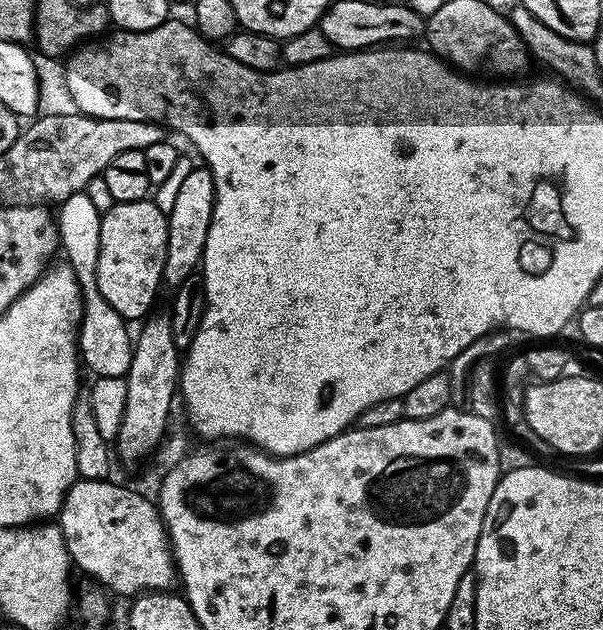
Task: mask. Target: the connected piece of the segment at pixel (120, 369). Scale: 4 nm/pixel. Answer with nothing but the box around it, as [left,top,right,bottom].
[56,191,134,378]

